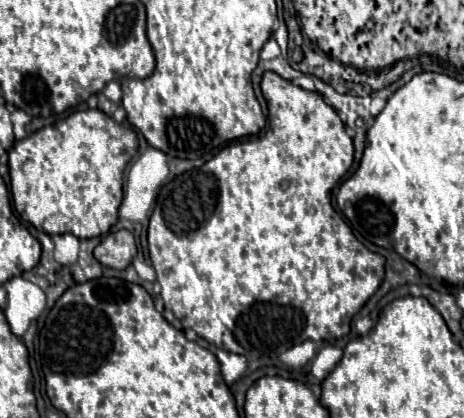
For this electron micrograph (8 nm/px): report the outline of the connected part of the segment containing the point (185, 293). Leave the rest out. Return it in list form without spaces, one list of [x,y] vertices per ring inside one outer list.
[[[265,72],[261,80],[263,98],[267,100],[269,110],[269,127],[259,138],[236,141],[225,146],[211,162],[205,162],[201,168],[189,170],[169,184],[161,188],[157,198],[157,206],[149,218],[149,256],[151,264],[157,272],[157,282],[161,284],[161,298],[165,308],[175,314],[175,318],[185,326],[193,328],[201,338],[205,338],[215,348],[223,348],[227,352],[243,354],[251,360],[255,358],[273,358],[283,354],[287,348],[301,344],[305,340],[327,342],[341,336],[347,336],[351,330],[353,316],[365,306],[365,302],[377,292],[385,276],[385,258],[367,250],[351,232],[351,228],[343,222],[343,218],[335,210],[335,190],[341,178],[353,164],[353,140],[345,134],[345,126],[337,112],[325,104],[319,92],[307,92],[293,82],[281,78],[275,72]]]

